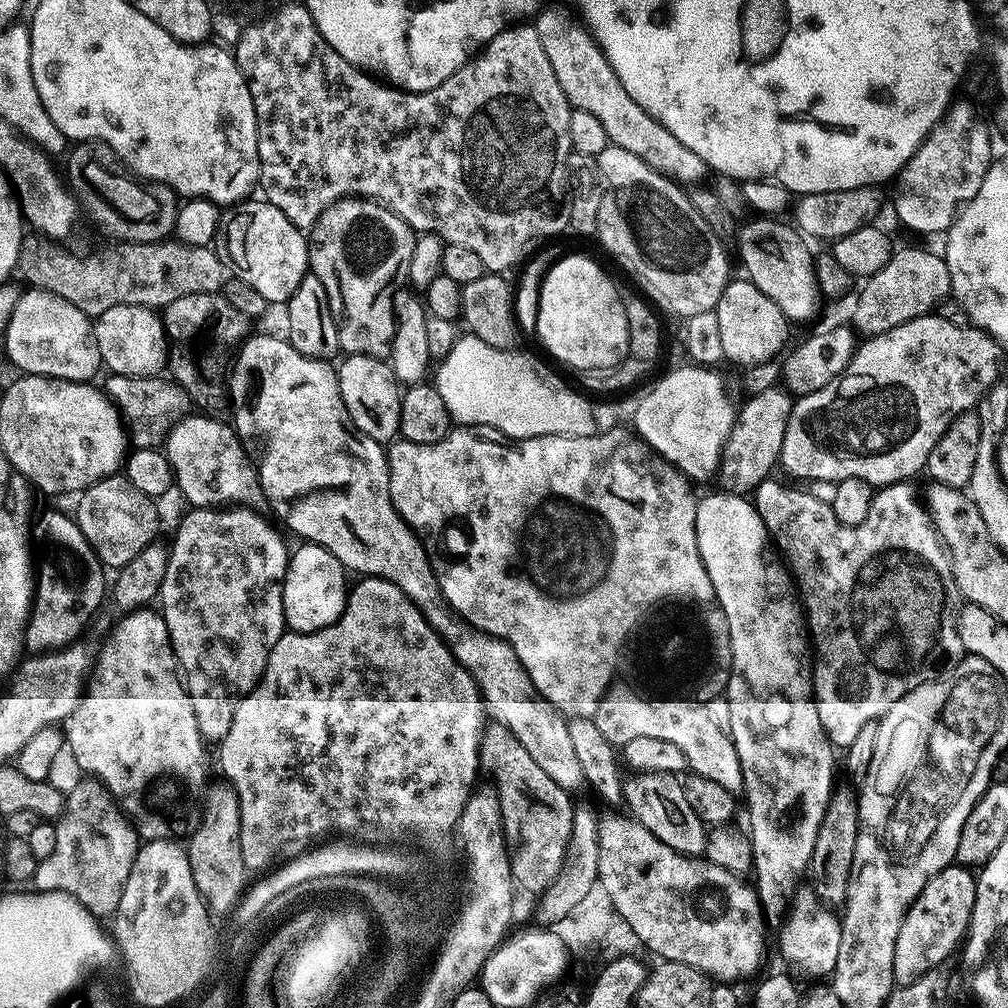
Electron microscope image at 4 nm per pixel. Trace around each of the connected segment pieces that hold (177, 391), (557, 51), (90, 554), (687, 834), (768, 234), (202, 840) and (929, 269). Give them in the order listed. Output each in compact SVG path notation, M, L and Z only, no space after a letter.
M105 375L102 391L120 411L120 418L124 422L126 435L133 449L160 448L168 431L177 422L189 415L190 397L175 380L163 375L155 376L117 376Z
M545 7L536 13L534 27L539 40L542 41L542 50L546 50L546 58L550 58L550 67L554 70L554 78L558 78L558 82L562 86L562 94L566 94L573 109L586 110L586 114L594 114L594 118L598 118L598 122L602 122L602 127L606 130L609 145L622 150L630 150L630 154L642 158L642 162L646 162L646 166L650 166L658 174L667 176L669 180L674 180L681 186L696 186L706 181L704 179L710 176L708 164L702 162L702 158L698 158L698 154L694 154L694 150L682 146L682 142L678 142L678 138L674 138L674 134L670 134L670 130L666 130L666 126L662 126L662 122L658 122L650 114L646 114L646 110L642 110L642 106L638 106L638 102L634 102L634 98L630 98L630 94L626 94L626 86L622 86L622 82L618 82L618 74L614 74L614 66L610 66L606 54L600 49L600 43L593 38L587 27L571 11L569 12L564 8Z
M44 512L36 520L36 525L31 525L30 536L34 541L34 552L38 557L38 567L34 572L34 595L32 597L32 607L28 614L28 622L24 625L24 642L23 647L27 649L29 653L39 654L41 652L51 652L53 650L59 650L61 648L67 648L69 644L73 643L77 639L76 636L84 628L84 623L95 614L100 608L100 603L105 603L106 600L106 580L104 584L104 575L106 575L106 569L101 564L96 552L90 546L90 542L86 542L86 538L82 534L82 530L77 526L75 519L71 515L68 516L64 512Z
M636 772L632 777L627 777L624 780L624 804L634 819L646 826L654 838L658 838L658 842L666 842L666 846L684 856L704 856L708 841L706 825L700 821L698 814L694 814L690 802L686 802L684 785L673 773Z
M756 216L754 220L743 224L737 231L738 234L738 250L740 258L744 262L747 277L752 284L758 286L761 290L784 314L791 323L804 322L812 319L820 310L821 302L824 297L820 293L817 285L817 276L815 268L815 255L811 252L806 244L807 239L793 226L786 225L782 221L770 216Z
M212 782L207 785L202 797L202 811L198 816L198 827L191 833L186 844L186 851L190 858L190 874L194 874L194 886L198 886L198 894L202 894L204 905L216 918L224 915L227 917L236 908L245 894L248 884L246 882L250 879L242 862L238 794L231 784L219 783Z
M897 247L890 262L878 274L867 277L863 284L850 324L864 338L894 330L894 326L902 326L902 322L910 322L915 316L929 315L952 296L950 270L943 255L935 256L924 248Z

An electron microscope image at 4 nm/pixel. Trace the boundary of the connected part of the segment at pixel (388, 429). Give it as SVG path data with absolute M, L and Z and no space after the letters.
M345 355L336 368L338 390L346 406L348 416L362 434L381 442L397 439L400 430L401 385L397 384L391 368L384 360L373 356Z

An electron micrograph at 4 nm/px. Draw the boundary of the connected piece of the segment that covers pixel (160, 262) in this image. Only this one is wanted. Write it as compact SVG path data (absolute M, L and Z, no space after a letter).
M32 234L29 240L27 237L23 245L18 268L21 273L24 271L25 278L29 280L27 283L31 287L54 294L70 302L70 306L78 306L78 310L82 310L90 318L100 316L114 306L126 306L127 304L162 310L177 298L186 298L186 294L219 293L224 287L226 264L211 247L181 244L175 238L155 240L149 244L116 242L113 245L113 248L104 248L101 252L90 253L89 256L79 256L78 253L64 248L68 246L63 243L50 240L47 236Z

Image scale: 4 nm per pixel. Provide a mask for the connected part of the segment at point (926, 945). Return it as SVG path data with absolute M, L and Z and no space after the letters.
M953 862L926 882L915 902L908 907L902 930L894 942L894 978L897 985L909 984L934 970L938 962L953 955L961 945L974 910L976 878L973 869Z

